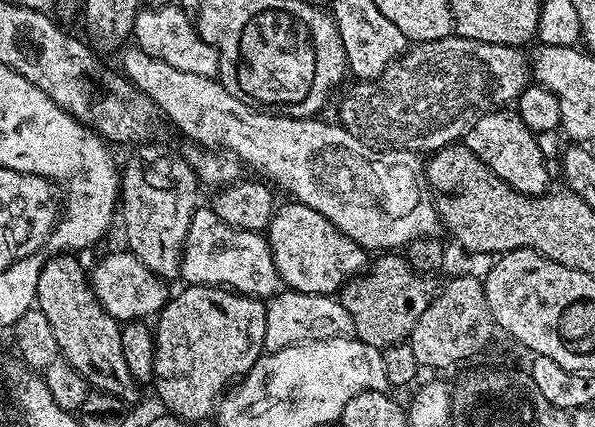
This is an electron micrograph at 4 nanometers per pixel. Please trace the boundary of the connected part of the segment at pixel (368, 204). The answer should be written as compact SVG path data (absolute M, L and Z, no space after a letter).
M130 47L125 50L126 54L122 57L121 72L129 81L135 85L140 91L144 91L144 95L148 95L148 99L152 99L158 104L158 108L162 111L162 116L167 122L170 121L183 133L186 137L191 137L194 143L202 147L213 147L218 151L235 153L243 166L259 169L263 178L269 179L271 182L276 181L282 188L290 192L289 196L293 200L298 201L301 205L312 207L312 211L320 211L324 215L324 219L328 219L335 227L344 235L348 235L348 239L352 239L360 246L361 249L367 251L398 251L409 243L412 239L420 239L421 237L432 237L439 232L440 222L438 220L438 208L434 206L433 196L424 184L424 161L417 152L414 151L379 151L377 148L371 147L367 142L361 141L358 137L354 137L349 131L343 129L341 124L333 123L329 125L326 121L313 121L307 115L295 115L292 117L282 117L279 113L268 113L261 108L255 107L247 102L236 99L236 95L232 95L221 81L213 77L205 77L204 75L191 75L188 71L179 71L176 67L164 63L164 59L156 59L152 55L148 55L142 49Z

